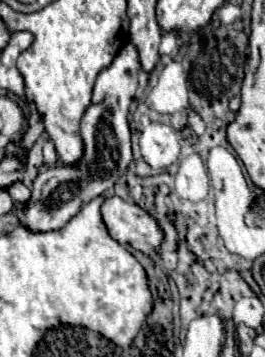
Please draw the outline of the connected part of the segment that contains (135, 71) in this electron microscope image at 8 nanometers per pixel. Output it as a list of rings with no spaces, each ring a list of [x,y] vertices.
[[[127,43],[113,63],[103,69],[93,87],[93,99],[89,109],[81,119],[81,137],[85,143],[85,153],[77,165],[61,165],[45,169],[33,181],[31,201],[19,211],[19,219],[25,227],[33,231],[55,231],[61,229],[83,205],[91,199],[109,193],[113,185],[125,175],[127,165],[131,163],[131,141],[129,141],[129,107],[139,83],[139,55],[137,49]]]

